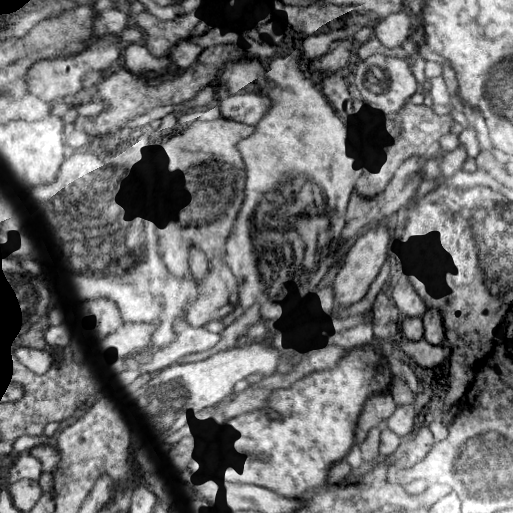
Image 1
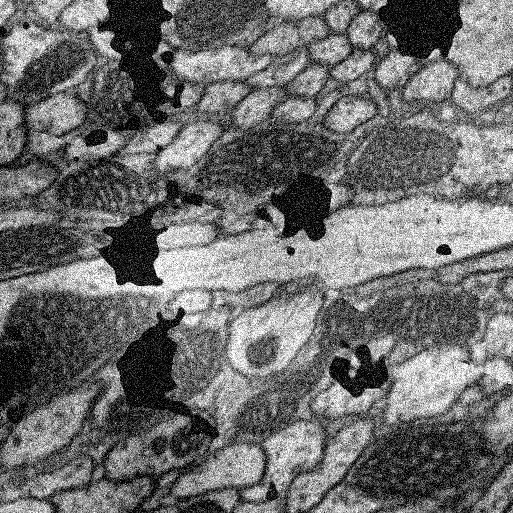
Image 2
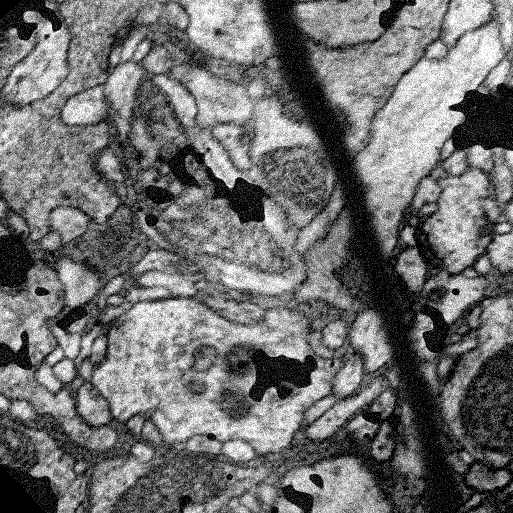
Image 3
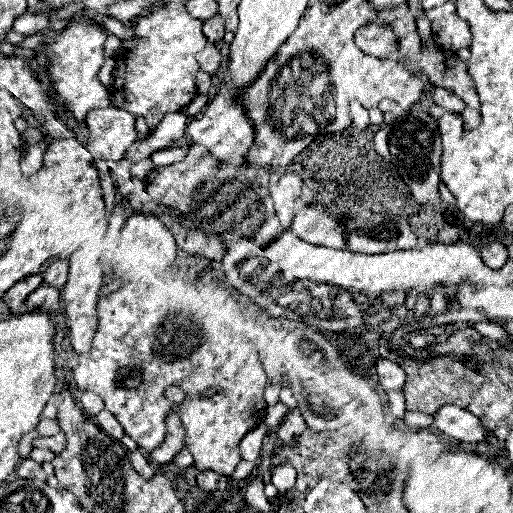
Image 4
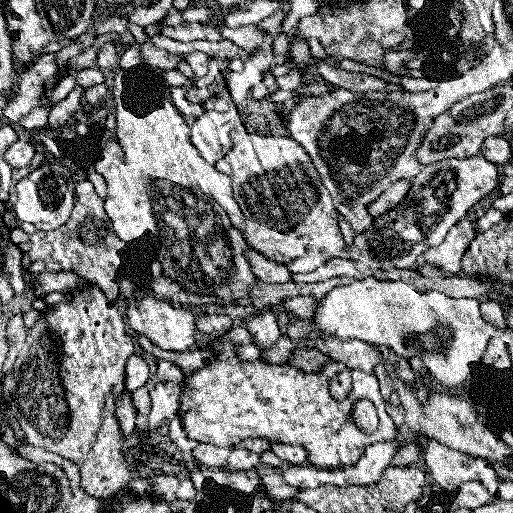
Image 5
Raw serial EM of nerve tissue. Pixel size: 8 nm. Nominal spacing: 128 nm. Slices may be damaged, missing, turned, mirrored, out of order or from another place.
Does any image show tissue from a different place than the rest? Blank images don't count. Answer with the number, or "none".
2

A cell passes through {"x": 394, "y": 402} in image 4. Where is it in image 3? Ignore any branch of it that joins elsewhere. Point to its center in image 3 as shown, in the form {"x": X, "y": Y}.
{"x": 51, "y": 243}

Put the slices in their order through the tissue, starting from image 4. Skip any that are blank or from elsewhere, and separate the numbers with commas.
4, 3, 5, 1

